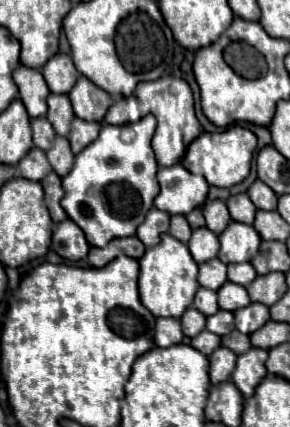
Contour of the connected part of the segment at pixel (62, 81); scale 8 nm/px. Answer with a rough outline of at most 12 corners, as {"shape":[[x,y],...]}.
{"shape":[[69,55],[41,69],[49,91],[67,95],[79,73]]}

